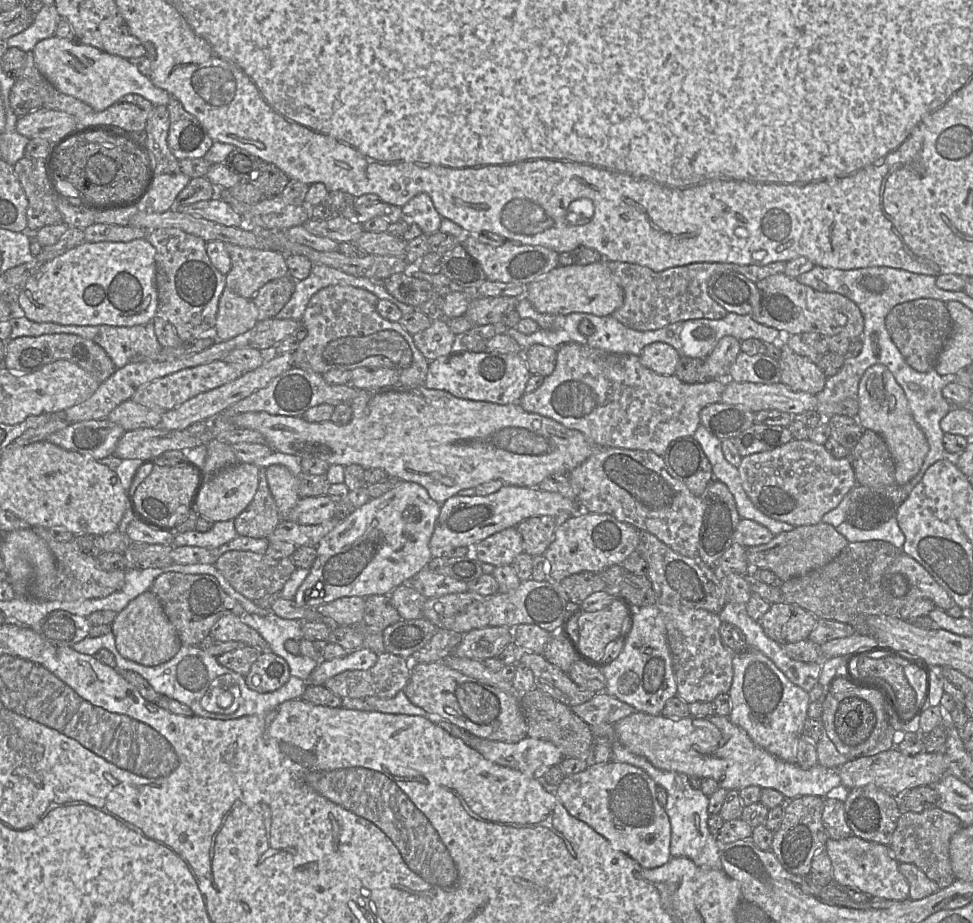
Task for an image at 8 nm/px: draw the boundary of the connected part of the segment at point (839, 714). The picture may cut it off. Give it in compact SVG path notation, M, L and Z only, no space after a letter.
M845 698L837 708L834 725L843 743L848 746L858 746L870 737L875 728L874 709L861 698Z

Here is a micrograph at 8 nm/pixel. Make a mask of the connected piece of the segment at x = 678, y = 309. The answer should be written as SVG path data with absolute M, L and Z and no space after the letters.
M603 260L624 291L624 302L611 315L625 326L649 331L669 324L690 319L721 319L728 311L713 300L708 293L708 282L716 270L732 269L753 282L768 276L784 273L786 261L772 262L764 266L736 263L695 262L656 272L636 263Z

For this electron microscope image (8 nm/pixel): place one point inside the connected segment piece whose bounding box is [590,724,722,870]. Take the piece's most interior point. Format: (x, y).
(687, 808)

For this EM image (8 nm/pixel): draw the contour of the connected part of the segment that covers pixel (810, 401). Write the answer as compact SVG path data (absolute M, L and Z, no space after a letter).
M726 380L720 402L743 406L753 413L779 410L795 416L809 410L816 411L817 397L806 392L793 391L782 382L759 384Z

